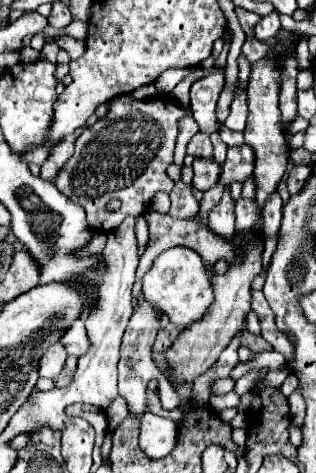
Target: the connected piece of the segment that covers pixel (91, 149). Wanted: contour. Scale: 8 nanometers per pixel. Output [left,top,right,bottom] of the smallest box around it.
[55,95,189,233]

